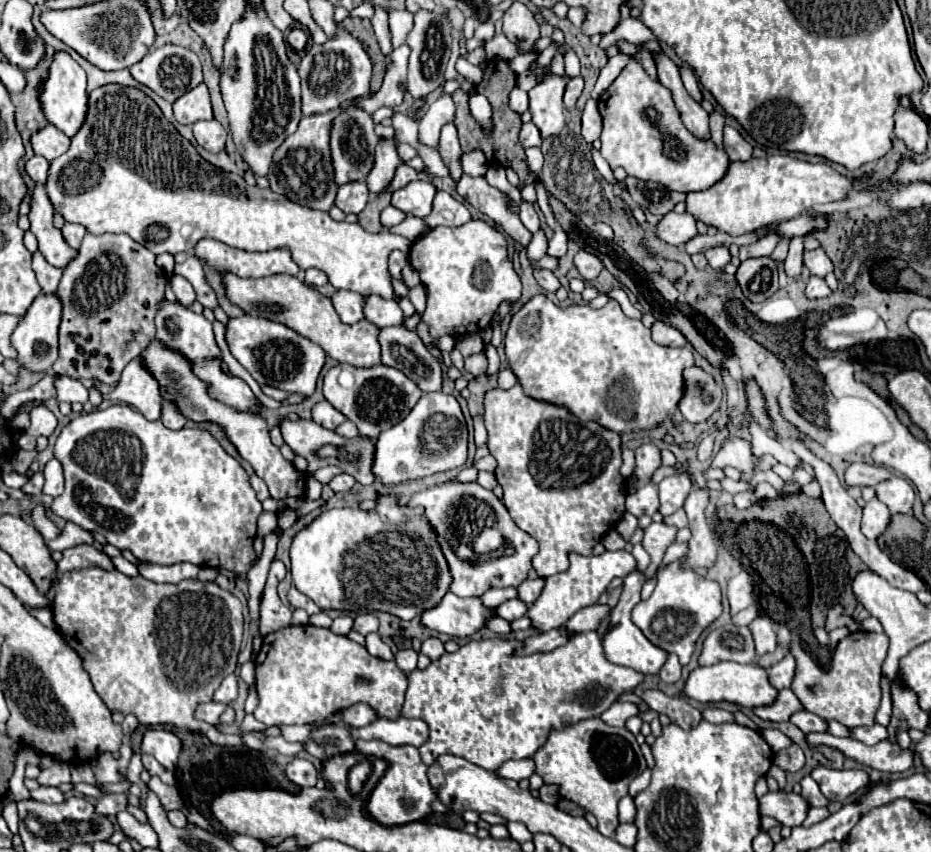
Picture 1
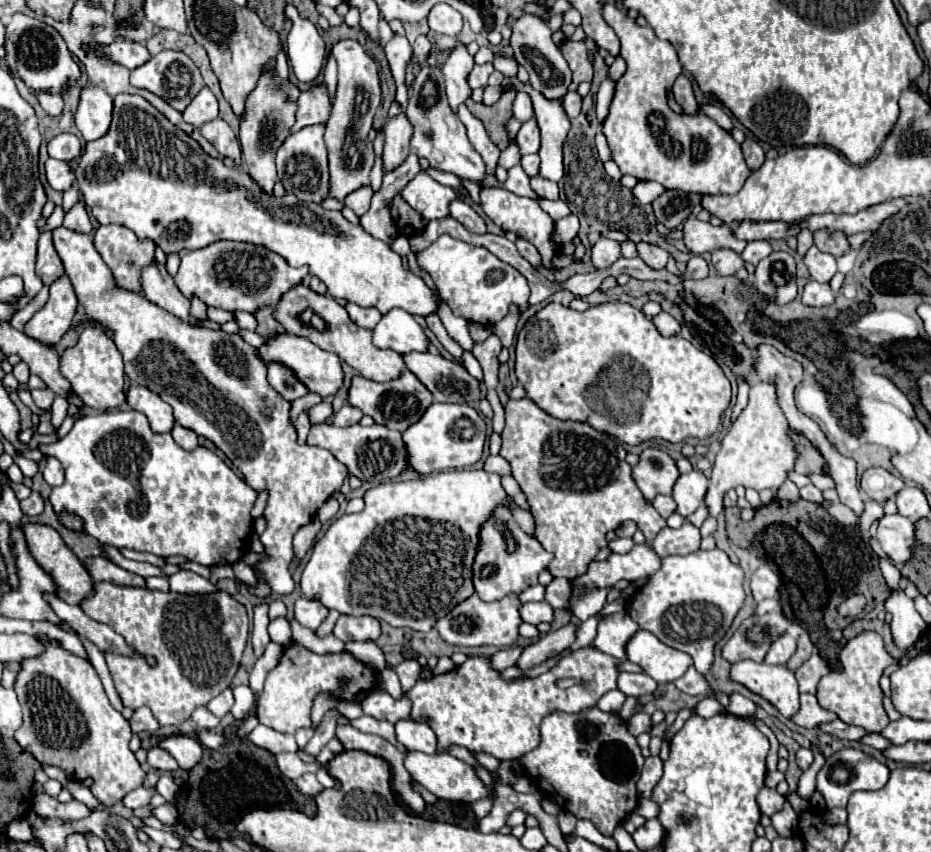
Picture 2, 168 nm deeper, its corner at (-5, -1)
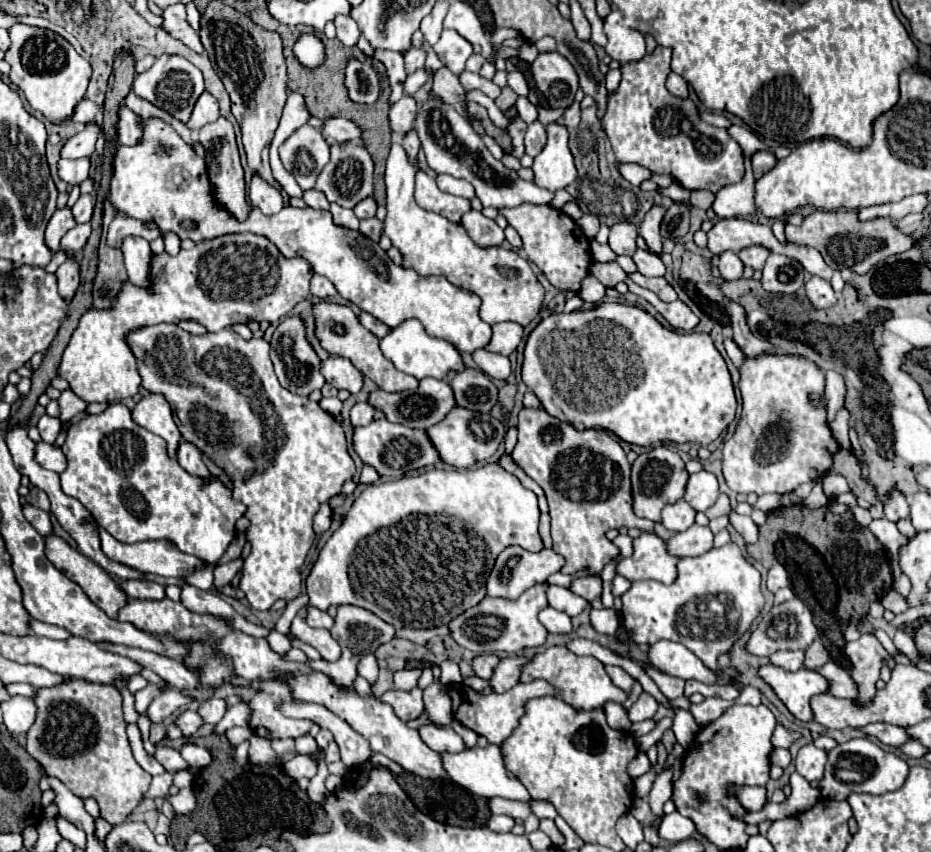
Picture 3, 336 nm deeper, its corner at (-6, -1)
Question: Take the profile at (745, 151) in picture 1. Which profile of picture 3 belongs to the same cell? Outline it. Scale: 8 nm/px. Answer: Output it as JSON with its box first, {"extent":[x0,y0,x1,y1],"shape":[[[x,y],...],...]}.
{"extent":[751,150,777,178],"shape":[[[759,150],[751,156],[751,164],[753,164],[753,174],[755,178],[761,178],[765,172],[769,172],[775,166],[777,158],[773,156],[771,150]]]}

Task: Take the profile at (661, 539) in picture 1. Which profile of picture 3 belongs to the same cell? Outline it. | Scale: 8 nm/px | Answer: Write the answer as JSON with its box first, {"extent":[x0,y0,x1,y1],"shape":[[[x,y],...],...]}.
{"extent":[665,524,713,558],"shape":[[[693,524],[689,530],[677,532],[669,540],[665,540],[669,554],[677,558],[685,556],[701,556],[713,548],[713,532],[707,526]]]}

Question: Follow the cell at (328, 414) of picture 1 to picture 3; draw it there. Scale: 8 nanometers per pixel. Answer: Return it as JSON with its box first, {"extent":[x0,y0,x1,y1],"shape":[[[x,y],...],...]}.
{"extent":[349,402,375,426],"shape":[[[363,402],[363,404],[355,404],[351,408],[349,418],[351,418],[351,424],[353,426],[367,426],[373,420],[373,414],[375,414],[373,406],[367,404],[367,402]]]}

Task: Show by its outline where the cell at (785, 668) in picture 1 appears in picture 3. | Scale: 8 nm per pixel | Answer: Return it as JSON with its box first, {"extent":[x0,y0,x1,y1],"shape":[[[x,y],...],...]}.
{"extent":[819,662,857,698],"shape":[[[827,662],[819,668],[819,674],[825,676],[825,680],[829,682],[829,690],[827,694],[837,696],[837,698],[855,698],[857,696],[857,688],[853,684],[853,680],[849,678],[847,670],[843,670],[841,666],[837,666],[835,662]]]}

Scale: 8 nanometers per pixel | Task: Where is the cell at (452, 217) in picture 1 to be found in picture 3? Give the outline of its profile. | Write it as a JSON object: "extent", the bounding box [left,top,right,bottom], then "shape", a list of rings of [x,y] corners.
{"extent":[461,210,505,246],"shape":[[[469,210],[469,214],[461,218],[461,226],[467,230],[467,234],[477,246],[499,246],[505,240],[503,230],[495,224],[495,220],[485,218],[477,210]]]}

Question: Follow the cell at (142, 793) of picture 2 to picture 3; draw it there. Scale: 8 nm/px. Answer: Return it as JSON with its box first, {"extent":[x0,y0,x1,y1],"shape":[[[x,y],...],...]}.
{"extent":[143,772,173,800],"shape":[[[165,772],[161,776],[155,776],[153,782],[151,782],[151,786],[149,786],[149,790],[145,792],[143,800],[145,798],[153,798],[153,800],[155,798],[167,798],[169,796],[169,786],[173,784],[171,780],[173,780],[173,772]]]}

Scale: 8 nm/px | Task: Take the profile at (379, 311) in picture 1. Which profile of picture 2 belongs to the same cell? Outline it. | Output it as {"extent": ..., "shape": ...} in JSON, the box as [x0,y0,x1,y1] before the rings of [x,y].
{"extent":[374,310,430,354],"shape":[[[390,310],[382,316],[374,328],[374,344],[382,350],[394,350],[398,354],[428,352],[430,338],[422,326],[406,310]]]}

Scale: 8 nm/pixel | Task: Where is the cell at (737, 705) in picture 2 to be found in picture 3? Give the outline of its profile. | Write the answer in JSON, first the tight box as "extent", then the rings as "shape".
{"extent":[621,544,763,674],"shape":[[[725,544],[695,558],[681,558],[677,578],[669,586],[657,580],[633,582],[621,596],[623,624],[633,632],[637,644],[653,644],[663,638],[679,642],[719,674],[717,658],[747,632],[763,608],[759,582],[759,572],[745,560],[739,546]]]}

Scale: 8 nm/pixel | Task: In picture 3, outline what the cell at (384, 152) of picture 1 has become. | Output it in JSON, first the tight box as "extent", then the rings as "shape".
{"extent":[389,96,417,140],"shape":[[[403,96],[399,102],[395,102],[391,106],[389,122],[391,122],[391,132],[397,140],[403,138],[413,128],[415,112],[417,112],[417,104],[411,96]]]}

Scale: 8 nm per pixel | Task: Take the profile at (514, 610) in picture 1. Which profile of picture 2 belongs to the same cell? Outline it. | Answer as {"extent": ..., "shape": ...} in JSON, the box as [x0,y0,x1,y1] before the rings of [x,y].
{"extent":[520,602,554,624],"shape":[[[526,602],[520,608],[520,616],[528,624],[554,622],[554,608],[548,602]]]}

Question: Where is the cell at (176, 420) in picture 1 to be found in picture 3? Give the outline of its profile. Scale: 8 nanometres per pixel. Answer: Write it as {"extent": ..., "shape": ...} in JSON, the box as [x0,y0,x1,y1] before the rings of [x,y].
{"extent":[177,440,209,478],"shape":[[[181,440],[179,448],[177,448],[177,462],[179,462],[189,474],[203,476],[203,478],[209,476],[209,470],[207,470],[207,466],[203,464],[203,454],[201,454],[201,450],[197,450],[197,446],[193,446],[191,442]]]}

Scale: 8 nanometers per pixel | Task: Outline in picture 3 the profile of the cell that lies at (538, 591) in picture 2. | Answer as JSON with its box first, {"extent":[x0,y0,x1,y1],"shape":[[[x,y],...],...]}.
{"extent":[545,584,587,616],"shape":[[[547,584],[545,586],[545,596],[547,596],[549,606],[553,606],[555,610],[561,610],[569,616],[577,616],[579,612],[583,612],[583,608],[587,608],[587,600],[573,594],[569,588]]]}

